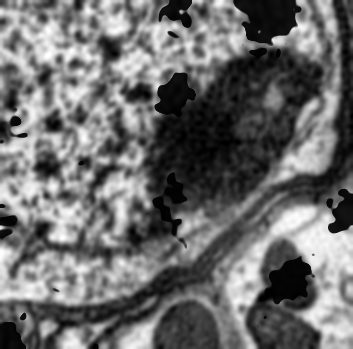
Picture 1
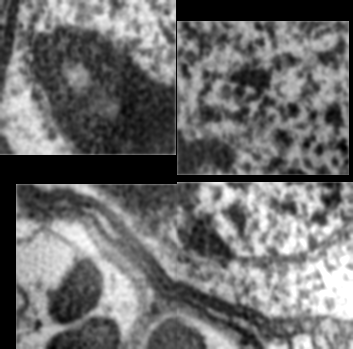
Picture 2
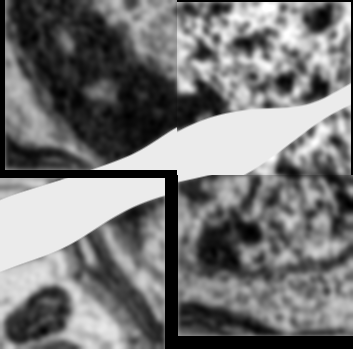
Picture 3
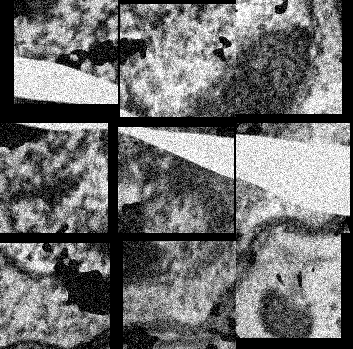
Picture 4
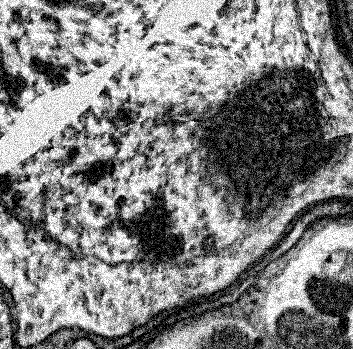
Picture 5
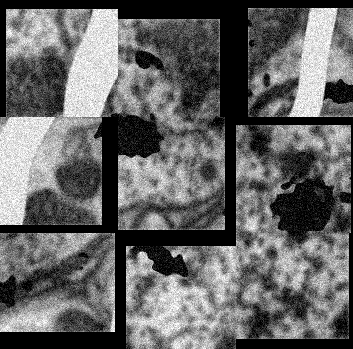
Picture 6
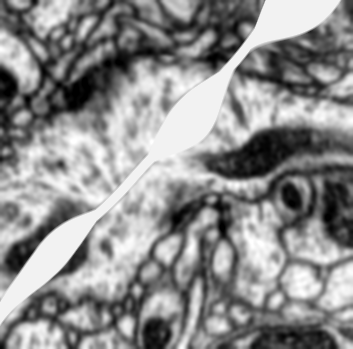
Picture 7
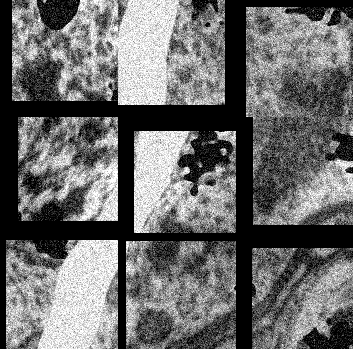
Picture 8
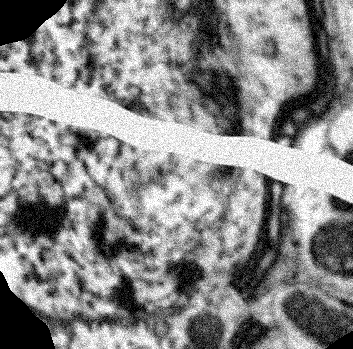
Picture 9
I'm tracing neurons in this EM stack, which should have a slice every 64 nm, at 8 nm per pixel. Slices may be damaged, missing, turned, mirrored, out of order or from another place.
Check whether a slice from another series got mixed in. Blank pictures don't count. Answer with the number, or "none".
7

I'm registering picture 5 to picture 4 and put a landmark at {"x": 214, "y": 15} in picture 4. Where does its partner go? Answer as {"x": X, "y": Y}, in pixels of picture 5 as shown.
{"x": 220, "y": 43}

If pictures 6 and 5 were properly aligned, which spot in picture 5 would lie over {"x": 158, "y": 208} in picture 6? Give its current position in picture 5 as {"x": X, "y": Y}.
{"x": 91, "y": 337}

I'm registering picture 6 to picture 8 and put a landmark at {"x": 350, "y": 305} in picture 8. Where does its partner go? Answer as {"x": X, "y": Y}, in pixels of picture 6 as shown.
{"x": 77, "y": 158}

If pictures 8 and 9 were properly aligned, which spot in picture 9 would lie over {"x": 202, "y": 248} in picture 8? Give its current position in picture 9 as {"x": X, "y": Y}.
{"x": 192, "y": 245}

